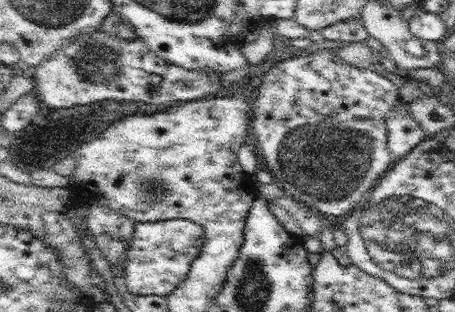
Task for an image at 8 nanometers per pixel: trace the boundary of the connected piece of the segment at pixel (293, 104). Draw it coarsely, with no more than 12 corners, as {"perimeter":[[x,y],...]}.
{"perimeter":[[333,49],[268,71],[252,131],[323,217],[391,170],[396,84]]}

